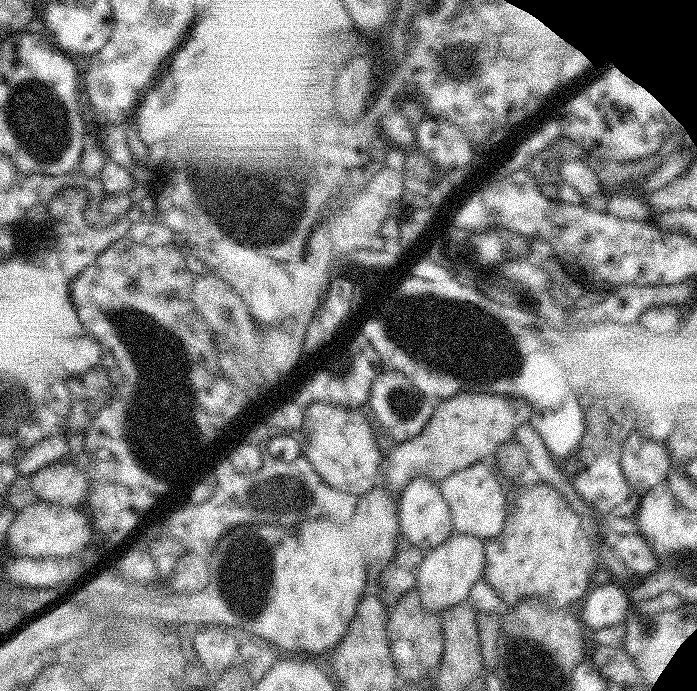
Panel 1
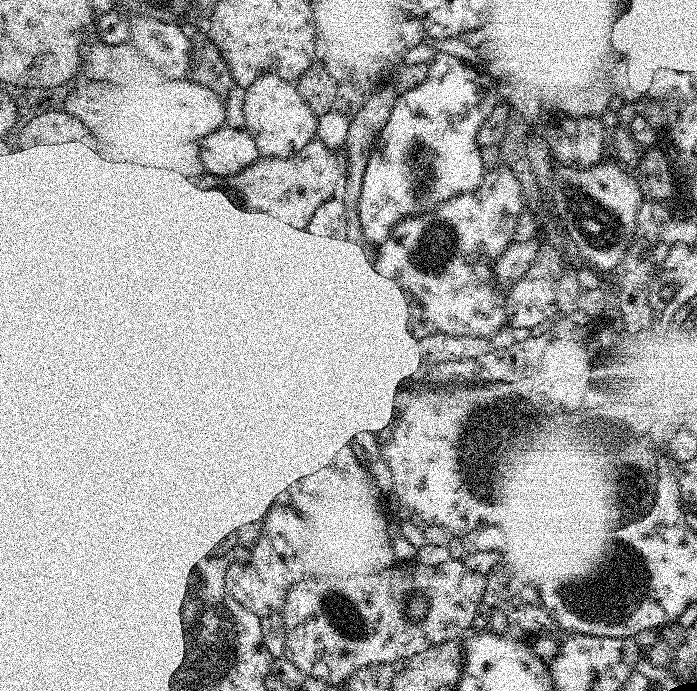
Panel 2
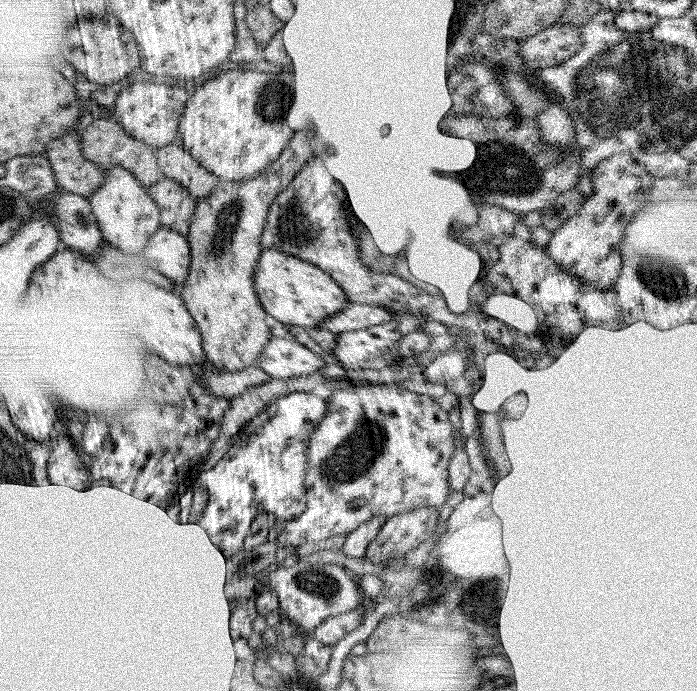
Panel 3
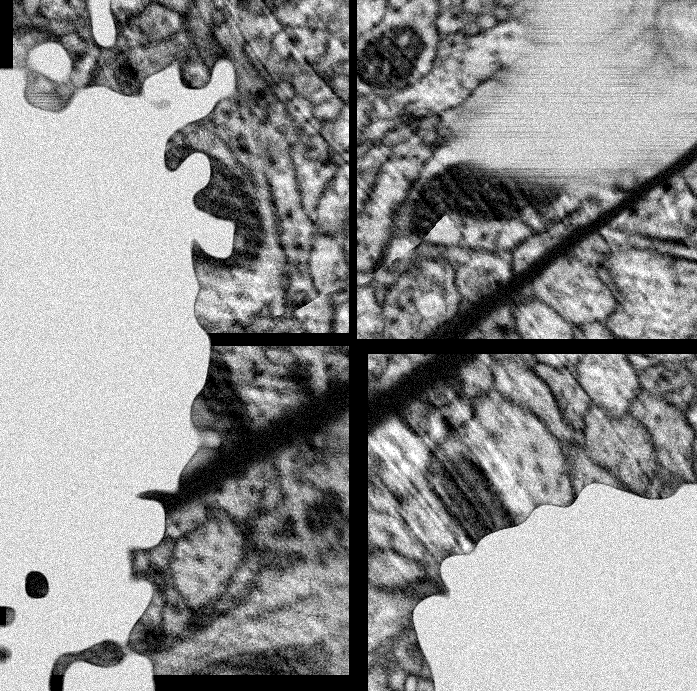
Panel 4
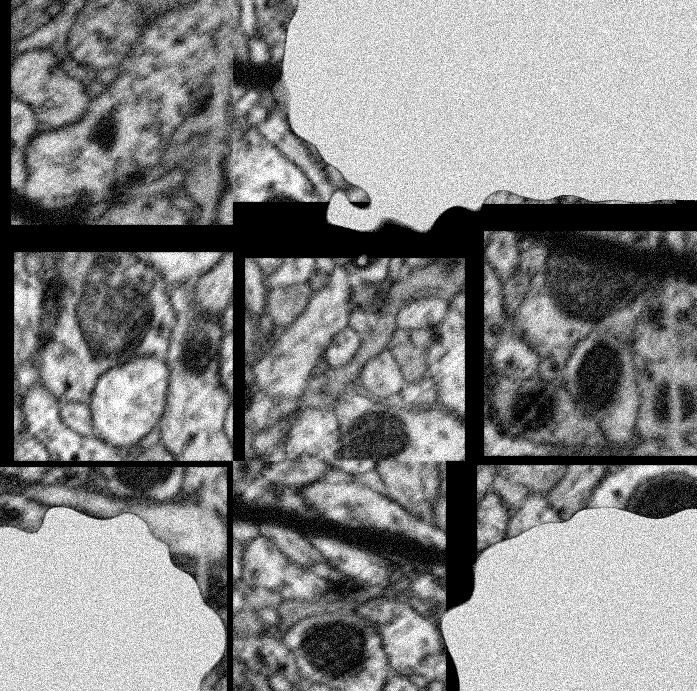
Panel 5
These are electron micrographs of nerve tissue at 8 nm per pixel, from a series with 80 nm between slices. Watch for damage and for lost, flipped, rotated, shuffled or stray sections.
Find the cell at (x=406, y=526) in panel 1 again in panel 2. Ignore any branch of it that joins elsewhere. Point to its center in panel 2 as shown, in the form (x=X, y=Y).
(x=225, y=151)

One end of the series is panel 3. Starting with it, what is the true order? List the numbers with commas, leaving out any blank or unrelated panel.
3, 2, 5, 4, 1

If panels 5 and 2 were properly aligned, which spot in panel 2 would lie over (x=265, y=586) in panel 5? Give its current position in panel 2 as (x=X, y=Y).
(x=557, y=297)

